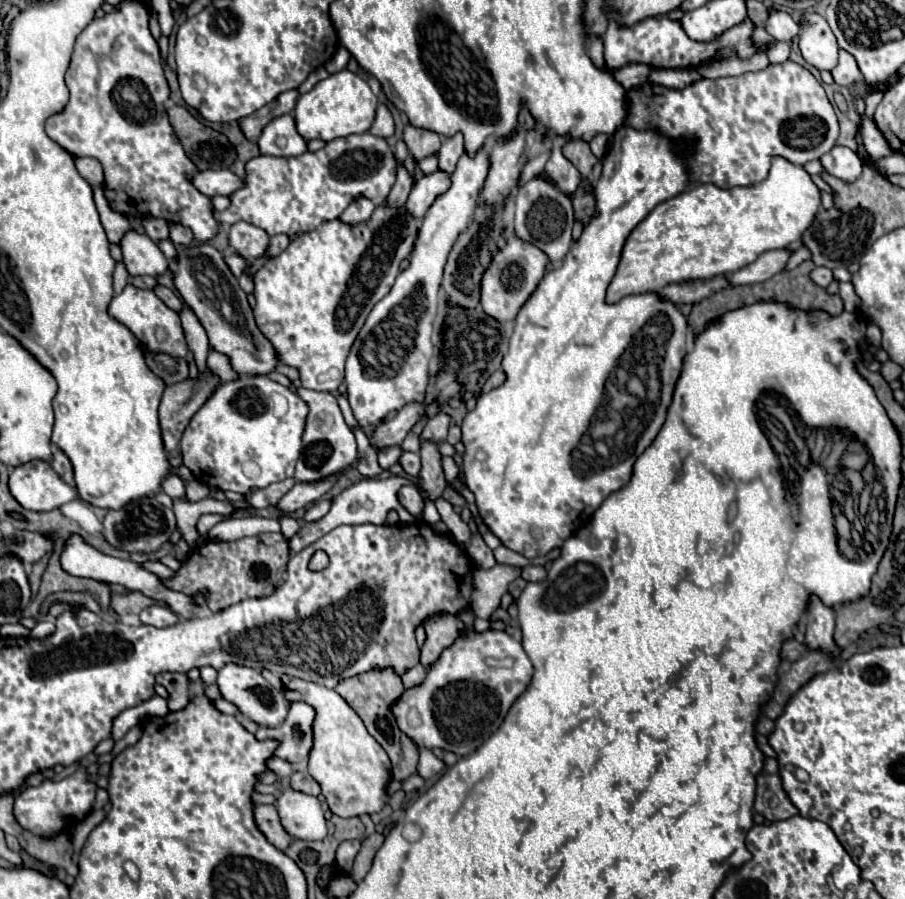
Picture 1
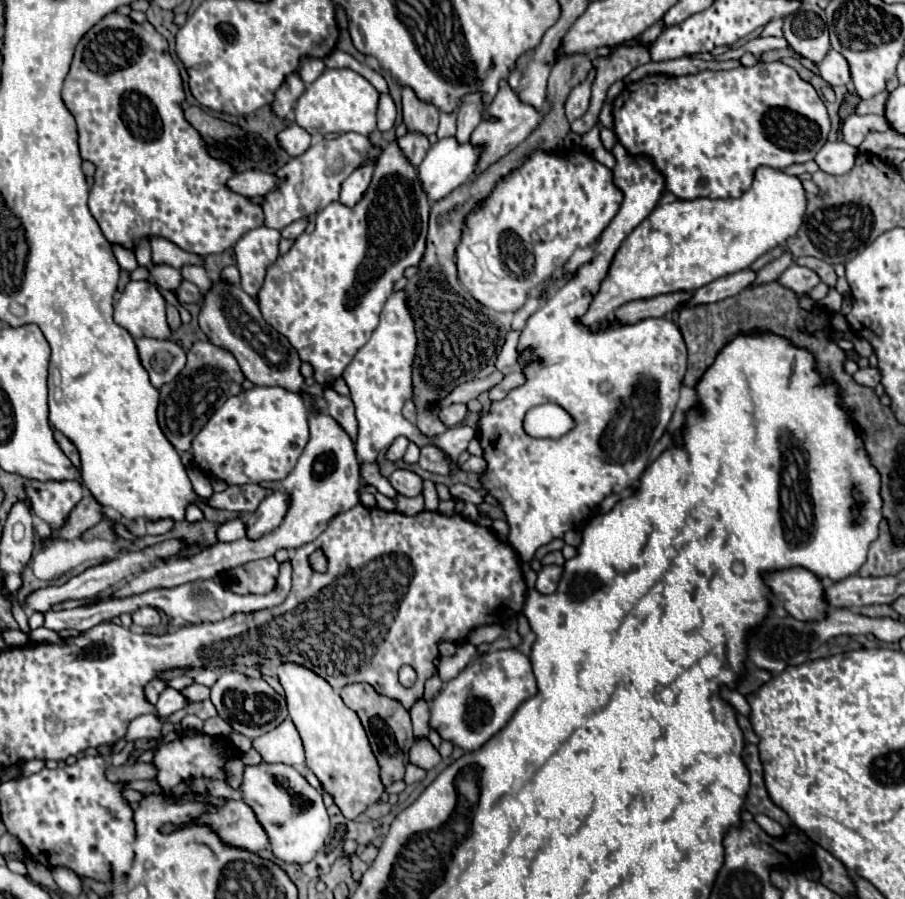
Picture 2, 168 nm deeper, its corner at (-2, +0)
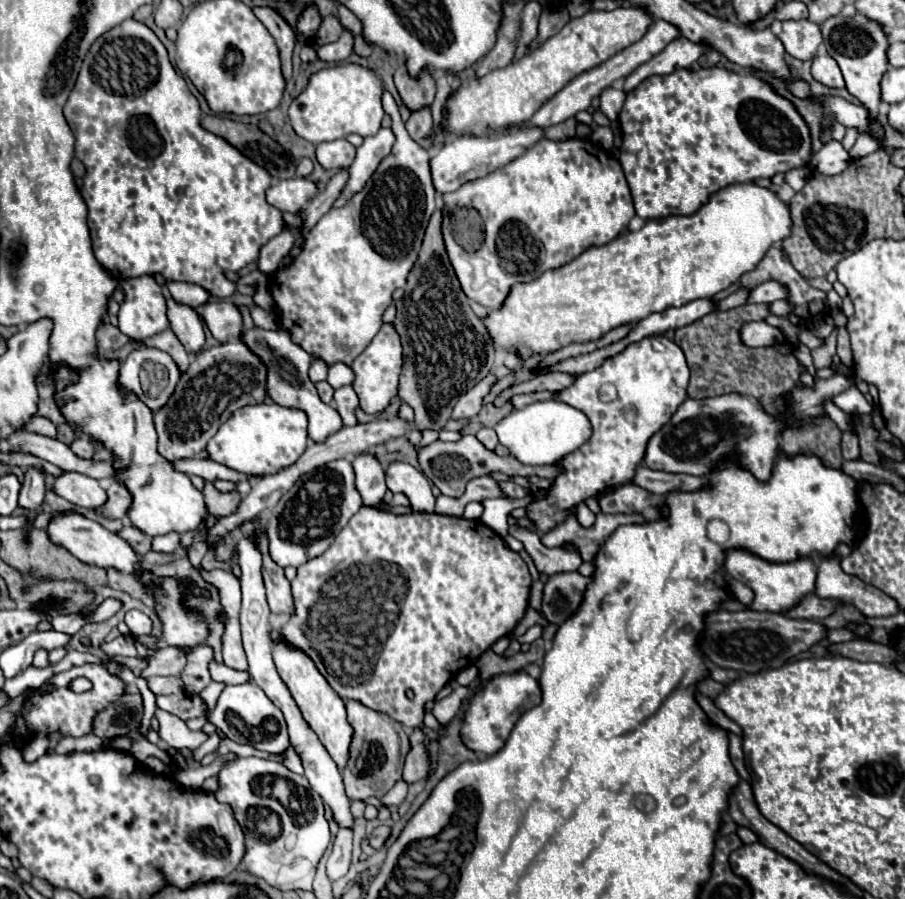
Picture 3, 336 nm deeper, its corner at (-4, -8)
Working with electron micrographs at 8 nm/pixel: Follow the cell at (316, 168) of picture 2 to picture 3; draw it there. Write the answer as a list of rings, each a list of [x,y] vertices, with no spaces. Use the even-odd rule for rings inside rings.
[[[347,140],[323,142],[317,146],[317,160],[325,170],[345,170],[355,160],[355,146]]]

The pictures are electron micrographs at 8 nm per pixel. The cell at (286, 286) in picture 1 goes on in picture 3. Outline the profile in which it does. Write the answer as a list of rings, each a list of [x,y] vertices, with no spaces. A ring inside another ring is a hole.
[[[385,86],[383,108],[393,118],[391,128],[395,134],[395,144],[391,154],[383,158],[365,188],[355,194],[351,202],[347,202],[343,208],[331,208],[317,222],[317,226],[305,236],[301,254],[287,268],[277,270],[271,280],[271,294],[279,314],[281,330],[289,332],[291,340],[311,354],[311,358],[319,358],[327,366],[337,362],[349,366],[351,360],[355,360],[355,356],[359,356],[363,348],[367,348],[367,344],[377,336],[379,328],[383,326],[381,316],[393,302],[393,292],[405,286],[407,274],[419,256],[429,218],[435,212],[435,188],[429,174],[431,154],[409,138],[399,116],[399,106]]]

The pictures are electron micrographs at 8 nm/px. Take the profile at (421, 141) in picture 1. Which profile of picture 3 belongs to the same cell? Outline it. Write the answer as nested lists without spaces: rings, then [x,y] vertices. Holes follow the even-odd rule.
[[[401,64],[395,72],[395,86],[399,90],[403,104],[411,112],[415,112],[415,108],[431,106],[435,100],[435,82],[427,72],[423,72],[419,80],[413,80],[413,78],[409,78],[405,66]]]

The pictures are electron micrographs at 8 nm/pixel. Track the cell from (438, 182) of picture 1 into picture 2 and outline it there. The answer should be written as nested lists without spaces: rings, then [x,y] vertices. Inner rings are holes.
[[[449,136],[449,138],[441,138],[437,140],[427,156],[423,158],[423,162],[419,164],[419,176],[421,176],[421,184],[429,196],[431,202],[435,200],[441,200],[445,198],[449,192],[453,192],[453,188],[465,184],[471,174],[477,170],[477,162],[479,162],[479,156],[483,152],[483,146],[475,146],[471,142],[465,142],[465,144],[459,144],[455,136]]]

